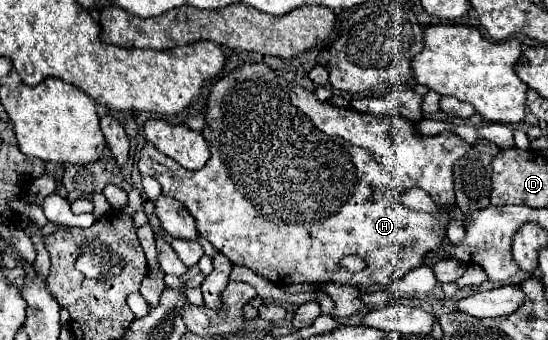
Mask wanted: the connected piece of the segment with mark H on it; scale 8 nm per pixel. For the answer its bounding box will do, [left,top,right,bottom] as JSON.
[138,63,472,293]

